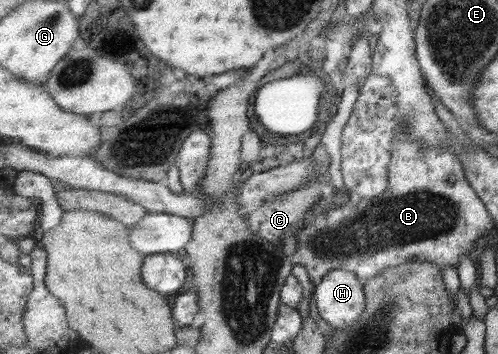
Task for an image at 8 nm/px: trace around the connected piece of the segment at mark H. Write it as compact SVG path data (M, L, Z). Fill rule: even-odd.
M331 269L315 286L314 298L319 316L336 330L352 325L367 304L365 283L345 269Z

